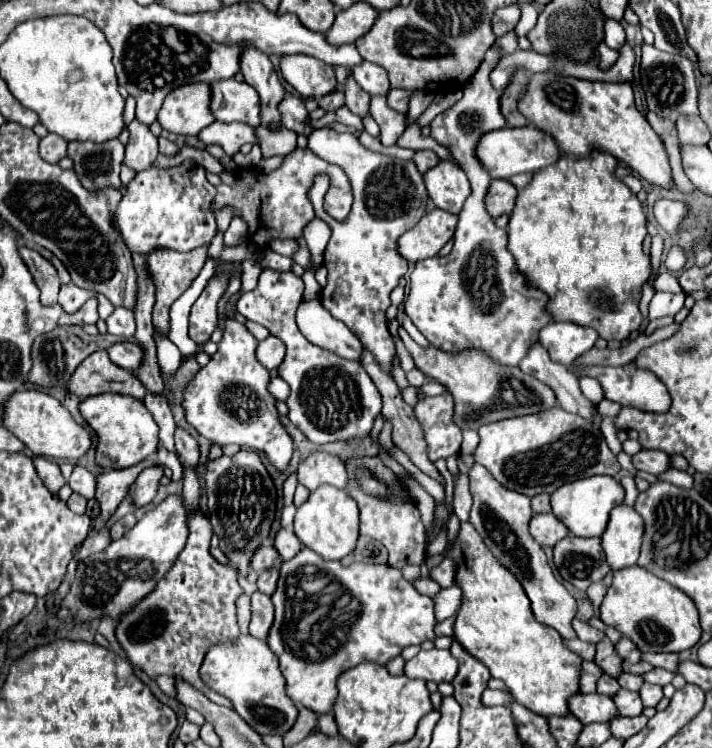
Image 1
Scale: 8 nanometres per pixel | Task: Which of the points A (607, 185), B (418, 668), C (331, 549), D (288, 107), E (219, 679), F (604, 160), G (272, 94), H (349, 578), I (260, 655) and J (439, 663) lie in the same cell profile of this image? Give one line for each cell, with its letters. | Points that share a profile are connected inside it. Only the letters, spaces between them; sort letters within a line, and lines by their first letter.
A F
B J
C
D
E I
G
H

